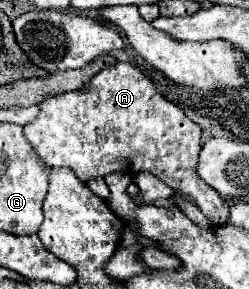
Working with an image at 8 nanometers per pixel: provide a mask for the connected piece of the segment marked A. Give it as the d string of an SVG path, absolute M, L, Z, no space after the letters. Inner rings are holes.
M116 63L112 67L106 67L100 73L96 73L84 89L46 97L38 107L40 113L44 115L28 123L24 127L24 135L48 165L70 167L76 173L76 177L84 183L92 177L106 177L108 173L114 171L118 173L150 171L176 193L190 197L200 207L200 211L212 221L212 225L222 225L228 221L230 213L228 201L222 199L210 185L206 185L200 179L200 175L196 175L202 129L196 123L192 123L176 103L160 95L154 89L154 83L148 77L144 77L144 73L134 63Z

